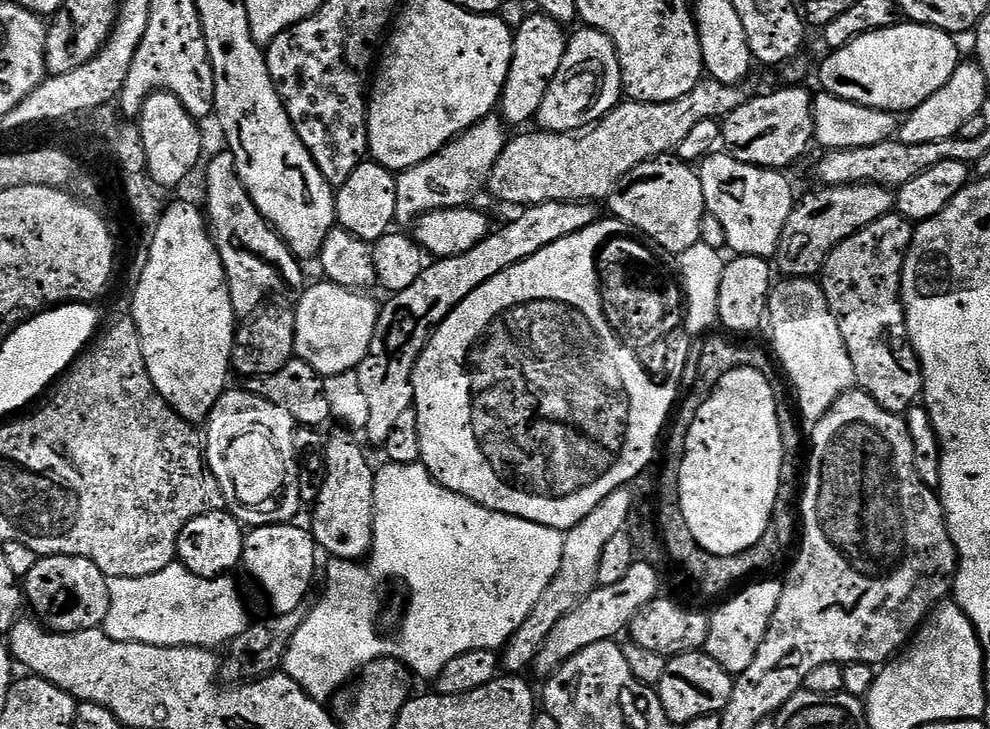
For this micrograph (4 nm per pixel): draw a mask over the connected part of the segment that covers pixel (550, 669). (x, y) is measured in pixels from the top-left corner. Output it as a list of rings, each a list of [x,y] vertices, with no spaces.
[[[642,558],[637,559],[629,568],[629,572],[614,585],[599,585],[581,604],[570,610],[565,617],[551,630],[544,645],[537,652],[534,671],[541,678],[552,676],[574,654],[586,650],[586,646],[594,646],[594,642],[616,640],[619,632],[631,625],[632,619],[642,609],[657,599],[660,592],[660,576],[652,564]]]

